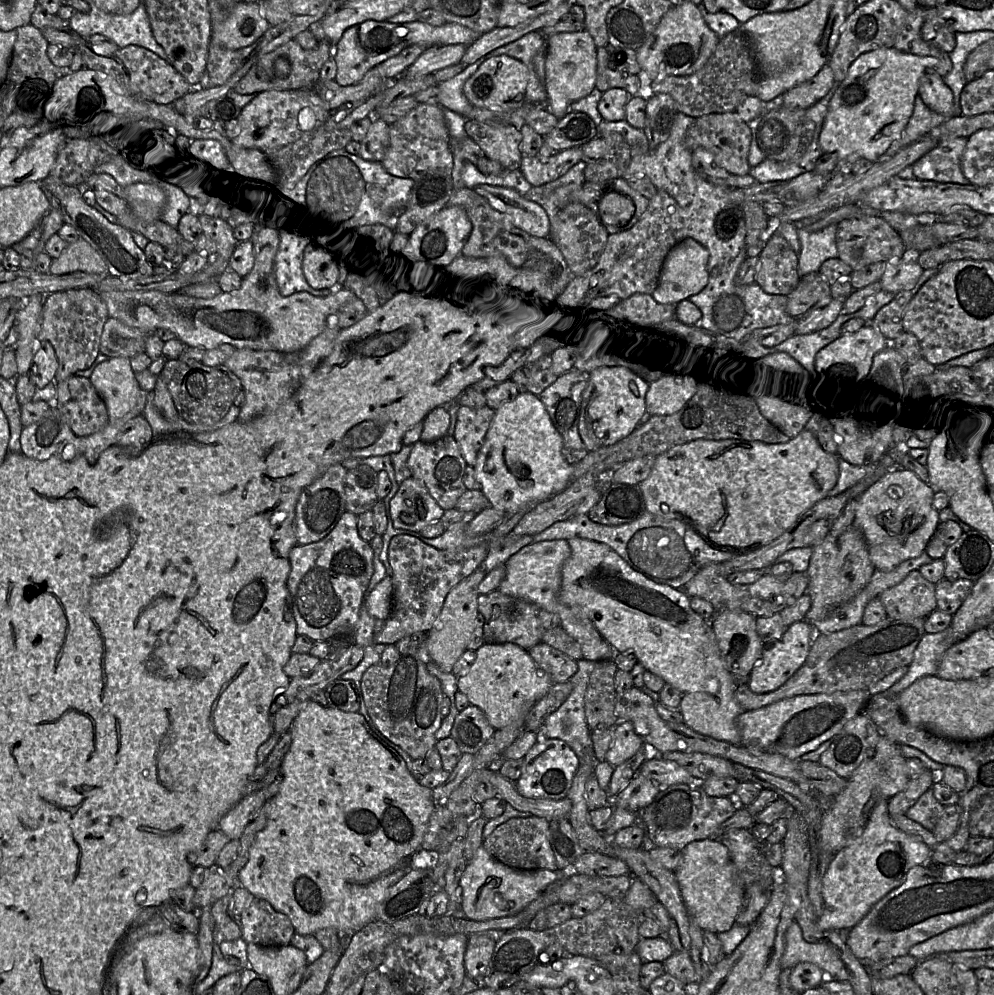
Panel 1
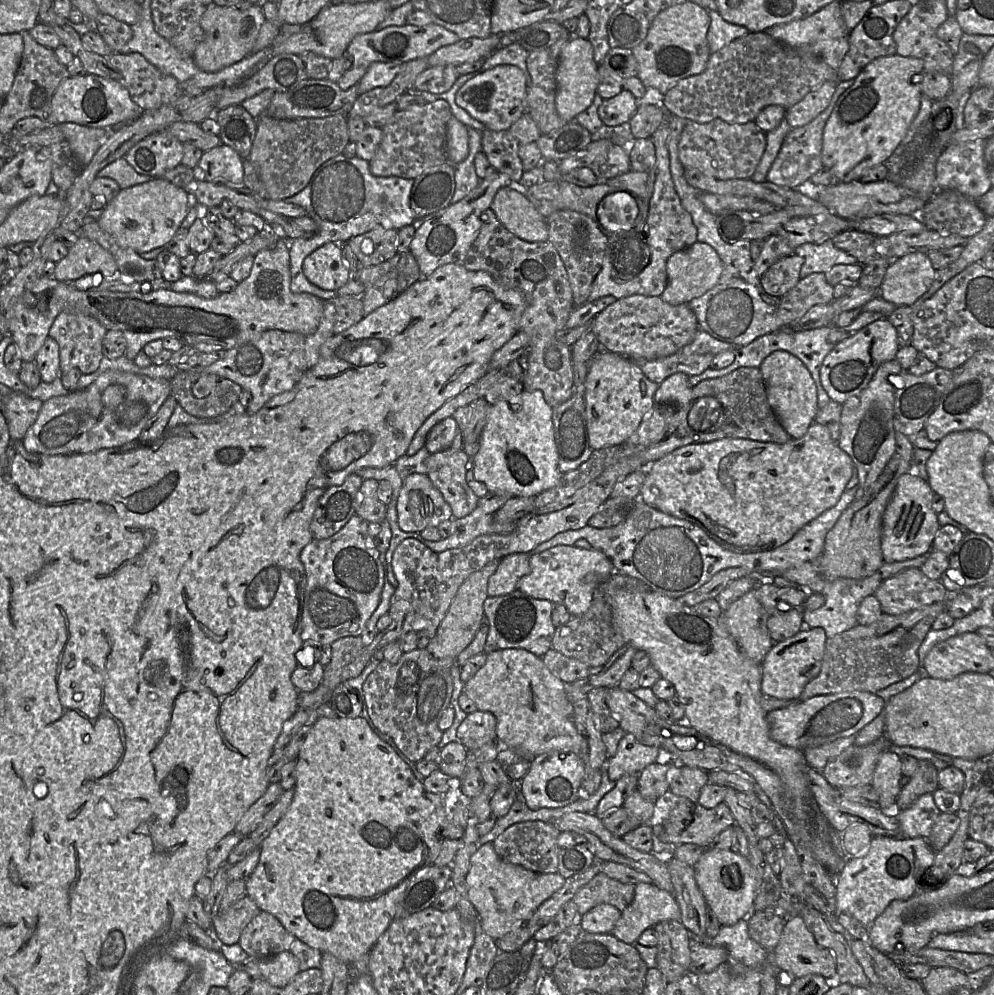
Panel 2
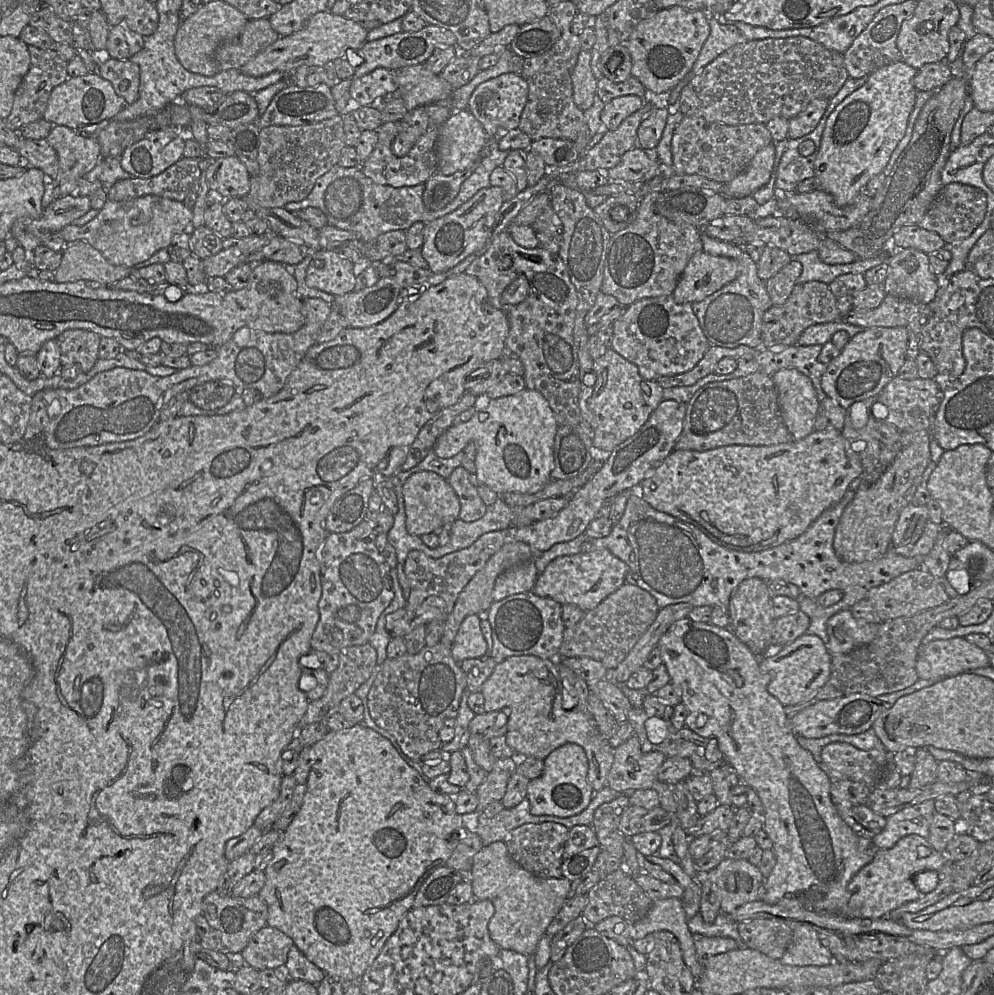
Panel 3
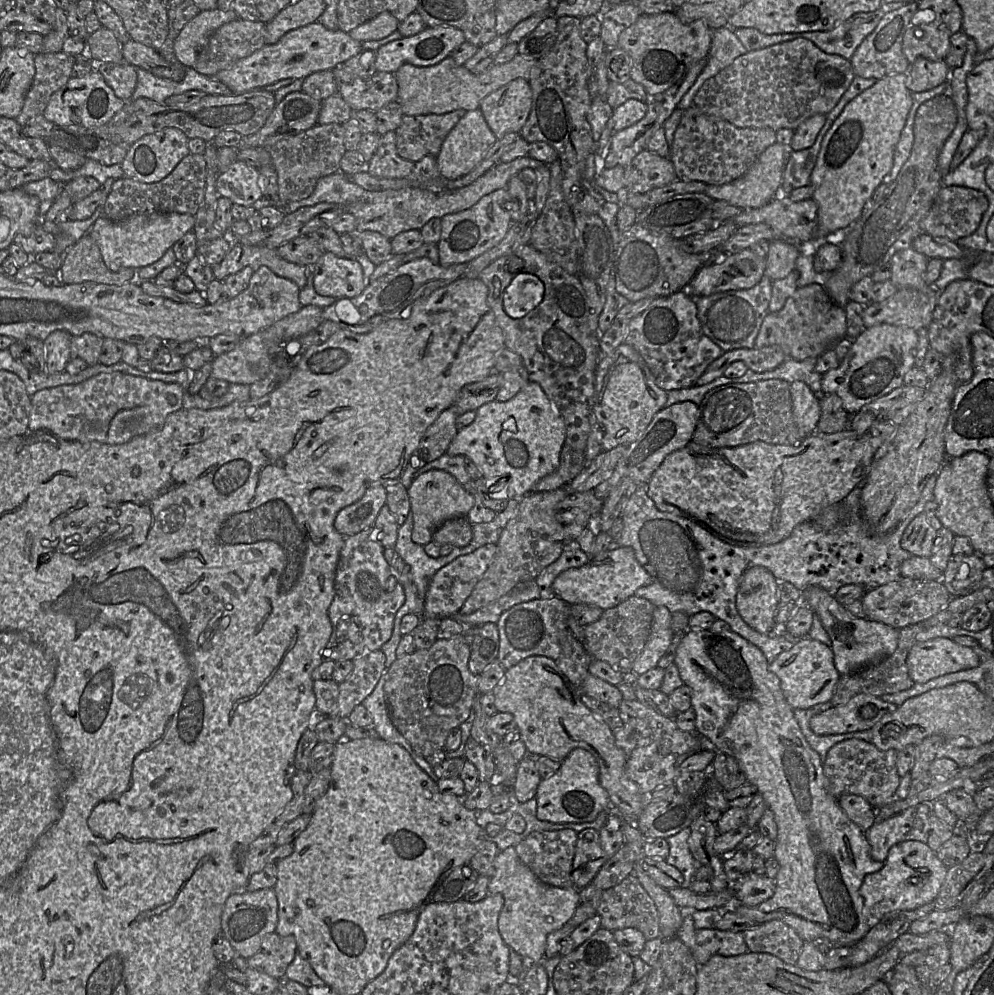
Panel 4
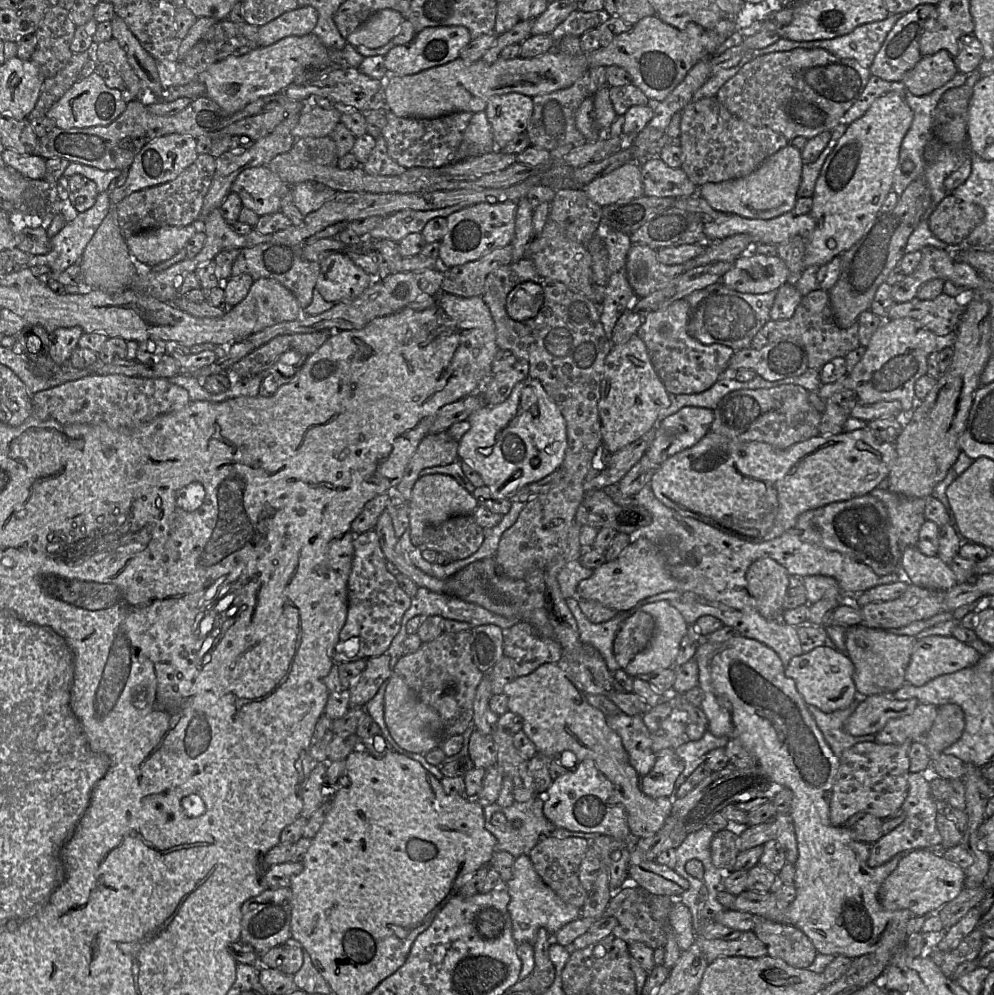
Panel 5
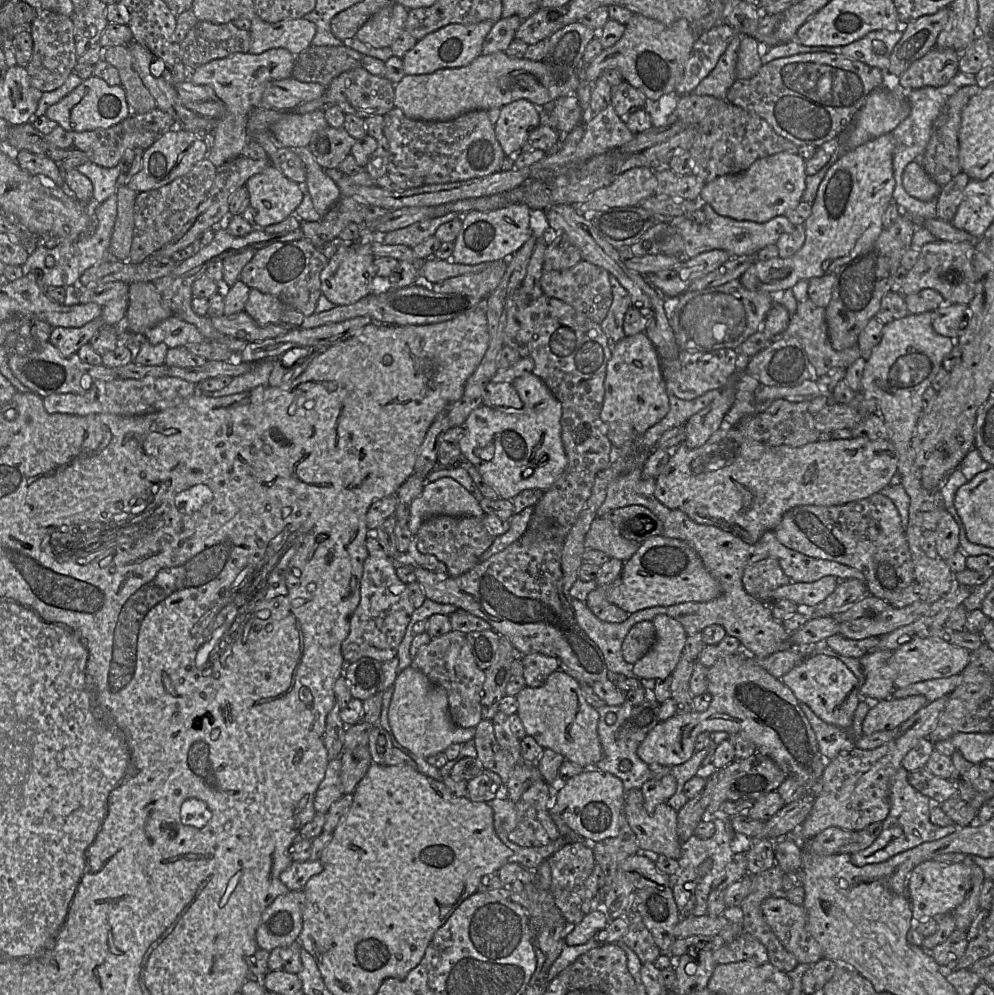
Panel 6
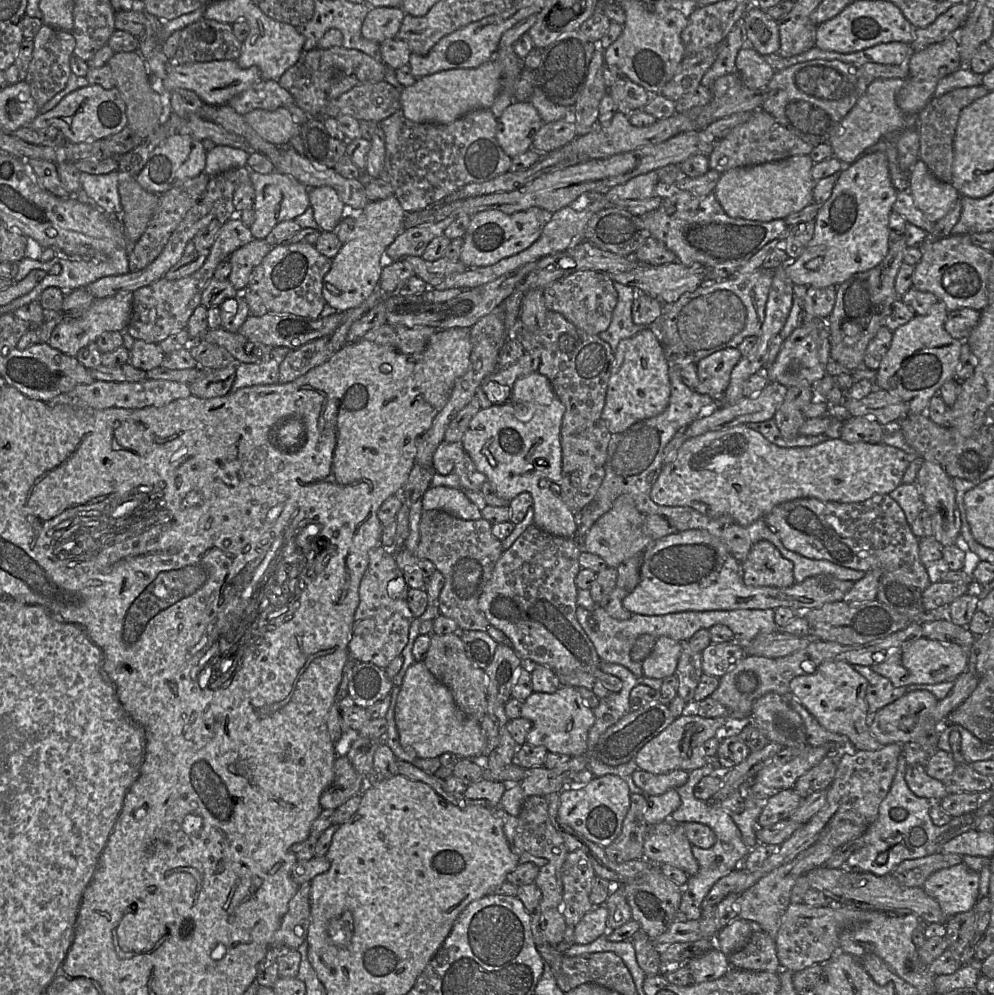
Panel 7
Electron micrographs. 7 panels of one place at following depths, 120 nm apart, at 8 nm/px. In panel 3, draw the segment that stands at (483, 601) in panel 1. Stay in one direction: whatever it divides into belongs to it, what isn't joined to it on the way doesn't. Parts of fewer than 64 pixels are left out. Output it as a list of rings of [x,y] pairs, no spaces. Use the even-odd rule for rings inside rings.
[[[532,591],[511,595],[494,601],[489,607],[487,618],[492,628],[491,657],[496,663],[510,656],[533,655],[541,659],[560,657],[563,632],[562,605],[551,598],[542,598]]]

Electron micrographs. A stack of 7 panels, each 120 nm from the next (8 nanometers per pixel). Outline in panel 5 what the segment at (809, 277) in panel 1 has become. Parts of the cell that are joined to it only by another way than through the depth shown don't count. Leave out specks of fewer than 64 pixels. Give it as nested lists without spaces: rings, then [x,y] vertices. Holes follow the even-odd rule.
[[[816,289],[802,297],[793,316],[786,320],[769,320],[754,336],[751,346],[760,349],[767,344],[785,338],[796,339],[803,344],[807,354],[808,368],[820,369],[836,357],[845,358],[852,350],[860,346],[858,323],[848,329],[840,328],[835,320],[829,293]]]

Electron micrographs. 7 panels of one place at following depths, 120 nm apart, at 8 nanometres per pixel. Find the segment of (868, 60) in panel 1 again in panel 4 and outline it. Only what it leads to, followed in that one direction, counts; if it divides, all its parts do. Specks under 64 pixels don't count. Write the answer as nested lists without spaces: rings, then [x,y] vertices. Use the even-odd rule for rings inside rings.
[[[900,73],[878,79],[874,85],[852,99],[842,110],[826,133],[811,174],[813,199],[818,207],[818,229],[816,243],[799,244],[799,251],[805,255],[815,255],[818,243],[840,229],[847,229],[862,215],[874,190],[890,172],[894,162],[894,151],[906,125],[913,105],[912,92],[906,86],[907,74]]]

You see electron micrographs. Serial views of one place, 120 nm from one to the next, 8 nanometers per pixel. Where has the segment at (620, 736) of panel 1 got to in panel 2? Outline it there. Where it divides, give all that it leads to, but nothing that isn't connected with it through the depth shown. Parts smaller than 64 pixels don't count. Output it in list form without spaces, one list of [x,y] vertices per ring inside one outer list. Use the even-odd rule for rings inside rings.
[[[626,733],[614,756],[606,764],[611,780],[618,781],[626,774],[640,773],[645,767],[657,761],[660,749],[641,744],[633,734]]]

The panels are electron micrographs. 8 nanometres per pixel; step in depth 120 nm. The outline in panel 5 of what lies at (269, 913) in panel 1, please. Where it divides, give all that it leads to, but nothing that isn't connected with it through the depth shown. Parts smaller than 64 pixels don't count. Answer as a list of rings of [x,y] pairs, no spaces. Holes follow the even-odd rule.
[[[293,938],[259,956],[258,968],[272,968],[285,974],[295,974],[303,964],[302,945]]]

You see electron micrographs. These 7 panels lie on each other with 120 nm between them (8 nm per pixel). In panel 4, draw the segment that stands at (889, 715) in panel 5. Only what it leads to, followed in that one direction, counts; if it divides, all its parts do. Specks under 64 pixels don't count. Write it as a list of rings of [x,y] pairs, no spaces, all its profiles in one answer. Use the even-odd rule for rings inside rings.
[[[869,694],[853,696],[846,704],[832,707],[814,715],[809,725],[817,735],[834,735],[870,730],[885,714],[894,712],[897,705]]]

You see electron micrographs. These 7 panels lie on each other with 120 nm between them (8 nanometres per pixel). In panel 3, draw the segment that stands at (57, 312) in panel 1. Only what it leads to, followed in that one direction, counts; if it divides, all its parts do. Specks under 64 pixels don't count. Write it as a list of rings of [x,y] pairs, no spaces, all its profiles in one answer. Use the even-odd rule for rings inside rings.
[[[69,329],[57,338],[60,345],[61,366],[79,364],[82,372],[88,372],[98,360],[101,336],[84,329]]]

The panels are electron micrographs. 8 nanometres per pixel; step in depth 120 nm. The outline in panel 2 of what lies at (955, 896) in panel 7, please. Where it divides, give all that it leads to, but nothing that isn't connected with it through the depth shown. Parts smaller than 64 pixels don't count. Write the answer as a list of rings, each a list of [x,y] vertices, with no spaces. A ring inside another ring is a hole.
[[[873,837],[863,854],[845,858],[841,871],[835,877],[838,911],[869,928],[892,901],[907,900],[915,894],[917,884],[934,863],[935,853],[928,841],[921,837]]]

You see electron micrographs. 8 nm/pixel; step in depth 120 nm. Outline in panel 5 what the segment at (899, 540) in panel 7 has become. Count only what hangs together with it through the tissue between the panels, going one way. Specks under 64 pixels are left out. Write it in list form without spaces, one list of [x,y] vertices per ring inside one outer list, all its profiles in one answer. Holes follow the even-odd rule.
[[[870,493],[805,511],[794,527],[803,541],[847,554],[868,565],[879,576],[894,573],[901,563],[901,548],[886,507]]]

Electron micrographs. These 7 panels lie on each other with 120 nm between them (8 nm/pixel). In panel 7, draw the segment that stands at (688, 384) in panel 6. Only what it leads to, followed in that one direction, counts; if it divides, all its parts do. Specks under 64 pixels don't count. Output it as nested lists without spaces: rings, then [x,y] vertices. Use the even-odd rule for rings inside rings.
[[[726,348],[699,360],[696,363],[699,384],[694,391],[722,401],[731,372],[741,358],[737,348]]]

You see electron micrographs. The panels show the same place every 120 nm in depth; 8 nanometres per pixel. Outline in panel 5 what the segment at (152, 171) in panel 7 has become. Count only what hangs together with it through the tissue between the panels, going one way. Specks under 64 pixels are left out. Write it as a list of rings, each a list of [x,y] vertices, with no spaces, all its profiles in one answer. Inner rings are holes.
[[[179,133],[167,134],[147,143],[135,156],[128,168],[125,184],[109,193],[110,204],[116,206],[133,192],[174,180],[196,160],[198,156],[196,143],[195,138]]]

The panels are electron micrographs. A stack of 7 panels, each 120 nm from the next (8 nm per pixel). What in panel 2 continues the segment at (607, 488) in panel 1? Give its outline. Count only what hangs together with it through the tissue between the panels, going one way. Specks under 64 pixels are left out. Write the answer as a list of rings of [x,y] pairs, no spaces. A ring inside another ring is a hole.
[[[626,496],[608,497],[588,524],[594,528],[610,528],[624,521],[634,510],[636,499]]]

